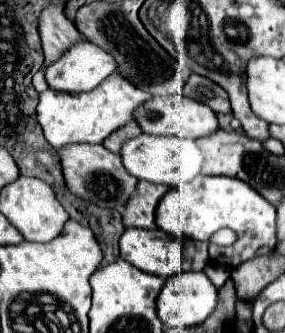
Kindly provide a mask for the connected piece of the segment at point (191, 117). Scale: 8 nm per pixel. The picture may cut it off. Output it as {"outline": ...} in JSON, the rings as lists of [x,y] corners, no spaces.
{"outline":[[[165,95],[165,97],[153,97],[145,103],[141,103],[135,113],[133,113],[133,121],[137,121],[137,125],[141,127],[143,133],[151,133],[151,135],[179,135],[179,137],[191,137],[191,139],[199,139],[205,135],[211,135],[219,129],[217,123],[217,115],[203,103],[193,101],[185,95]]]}

